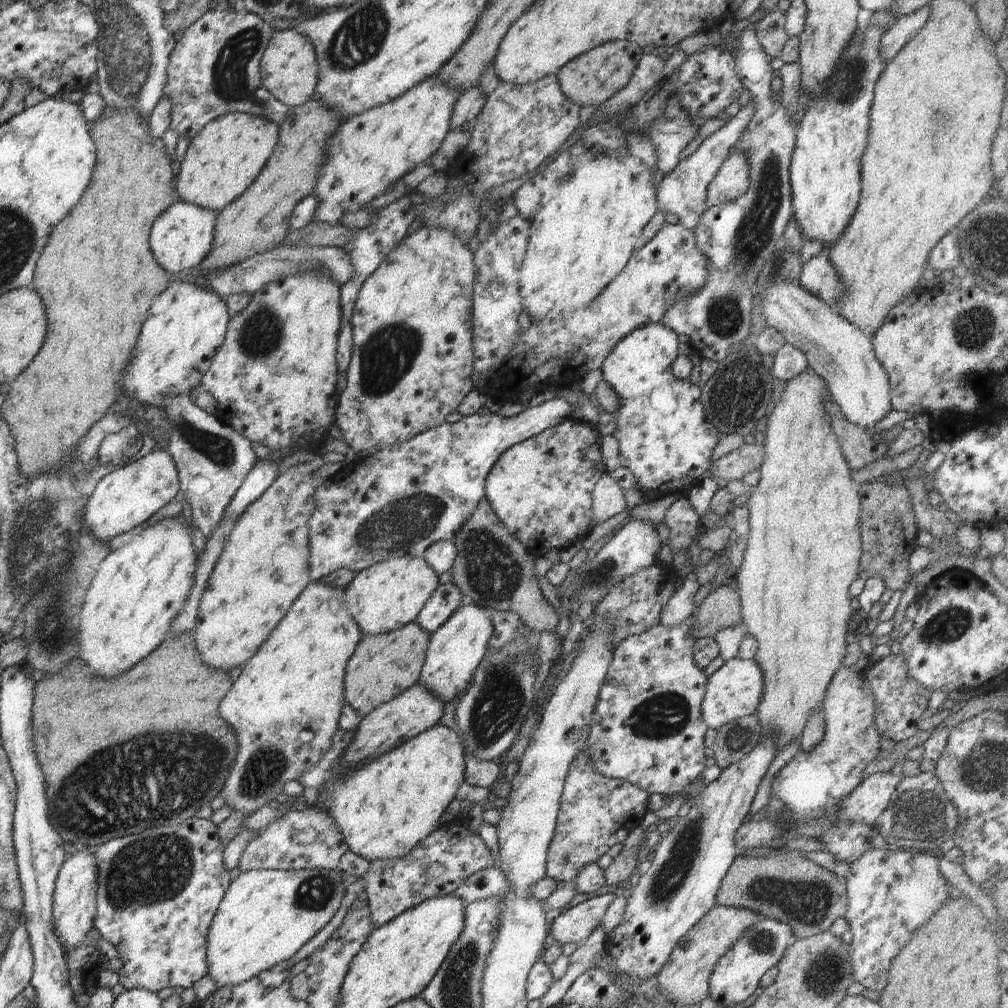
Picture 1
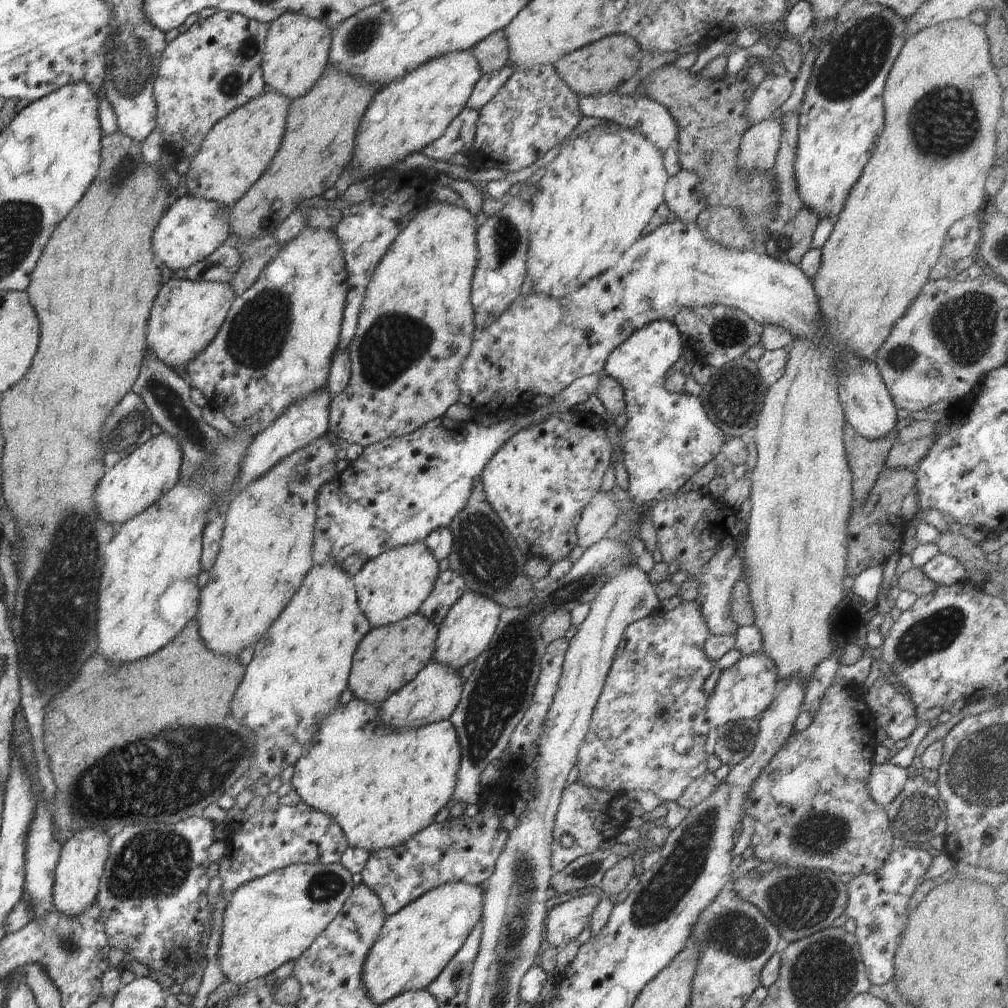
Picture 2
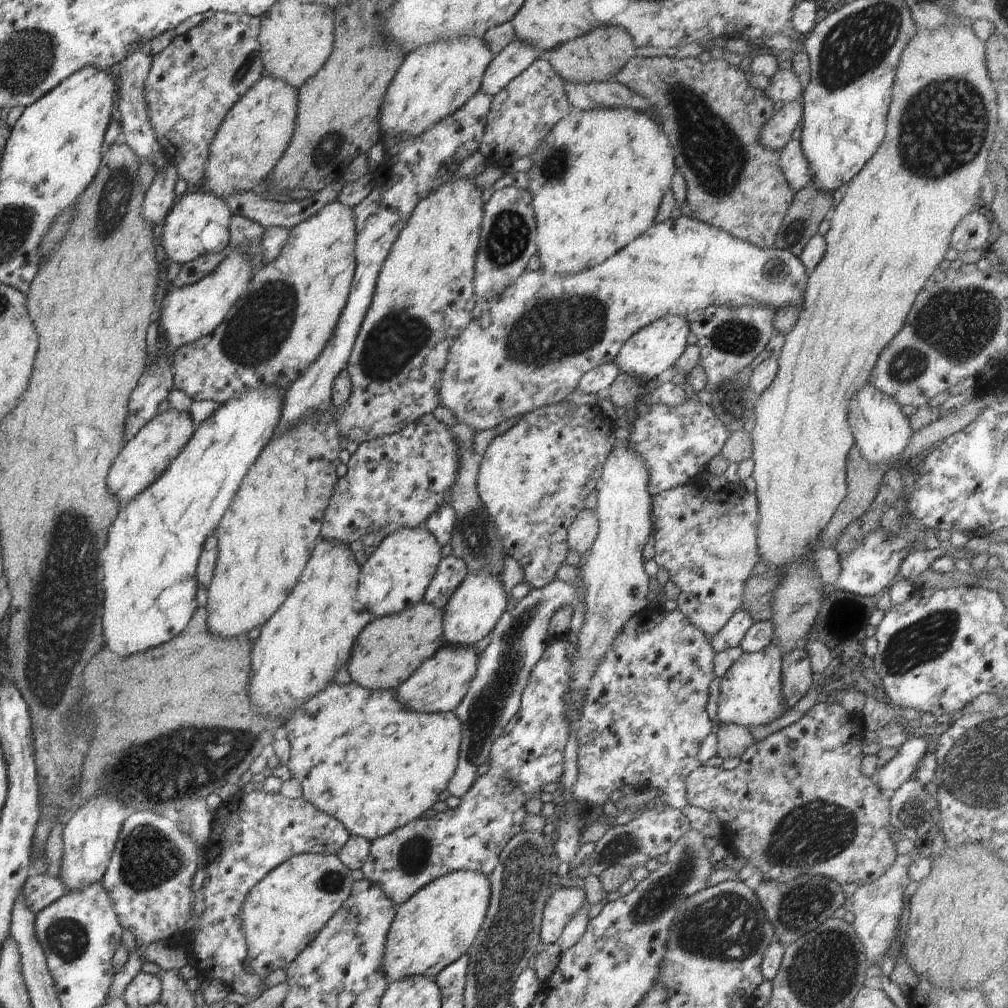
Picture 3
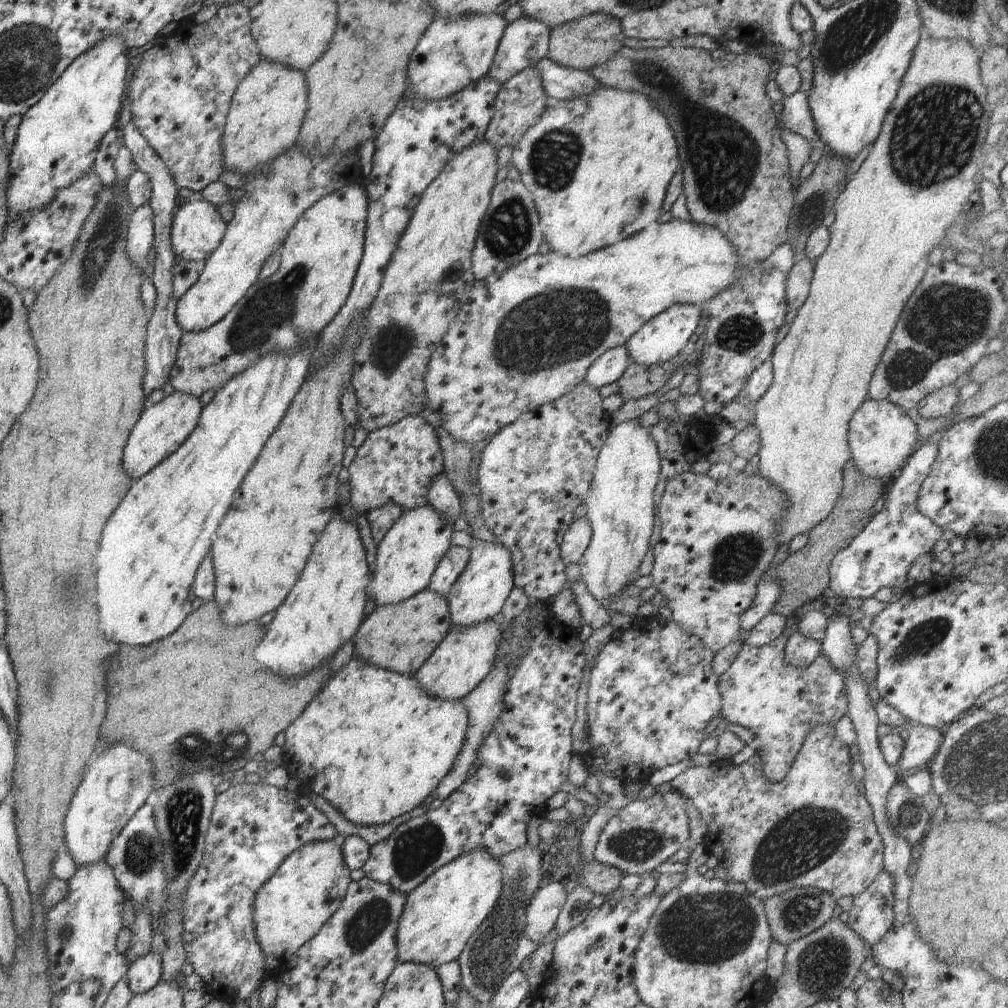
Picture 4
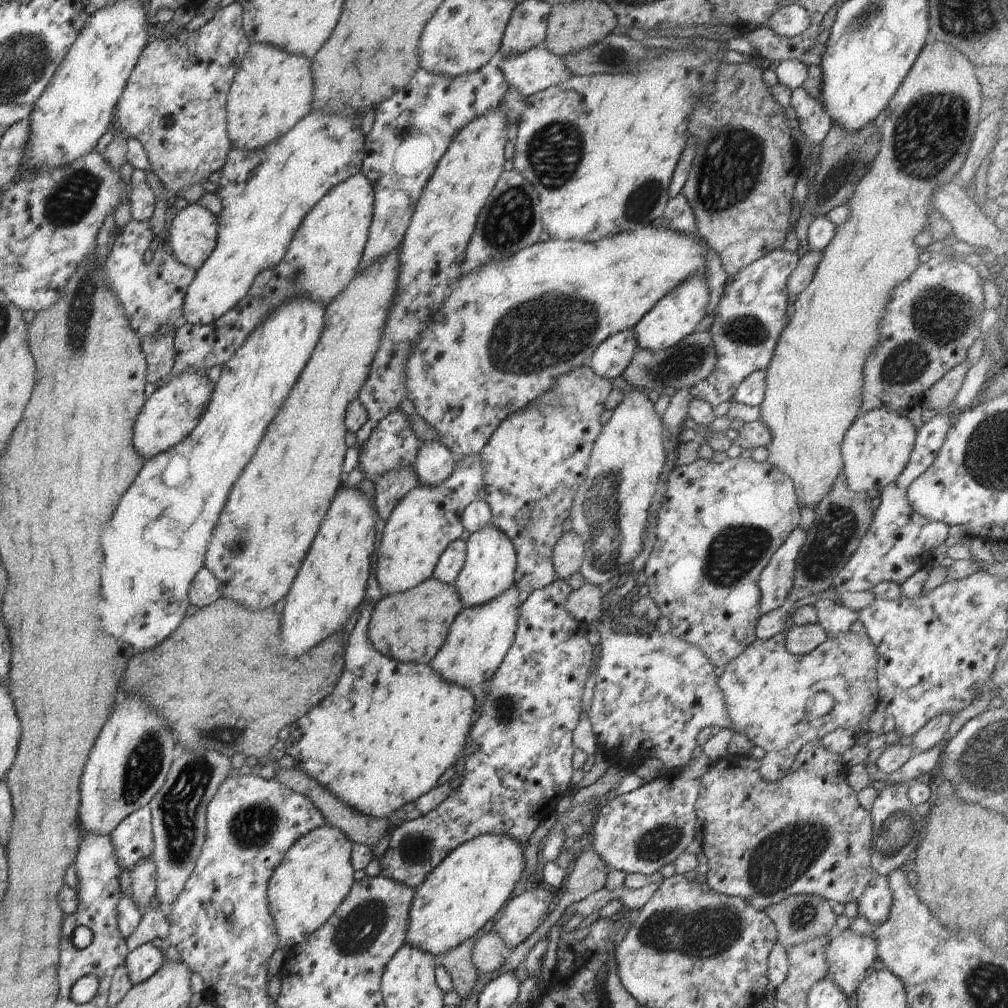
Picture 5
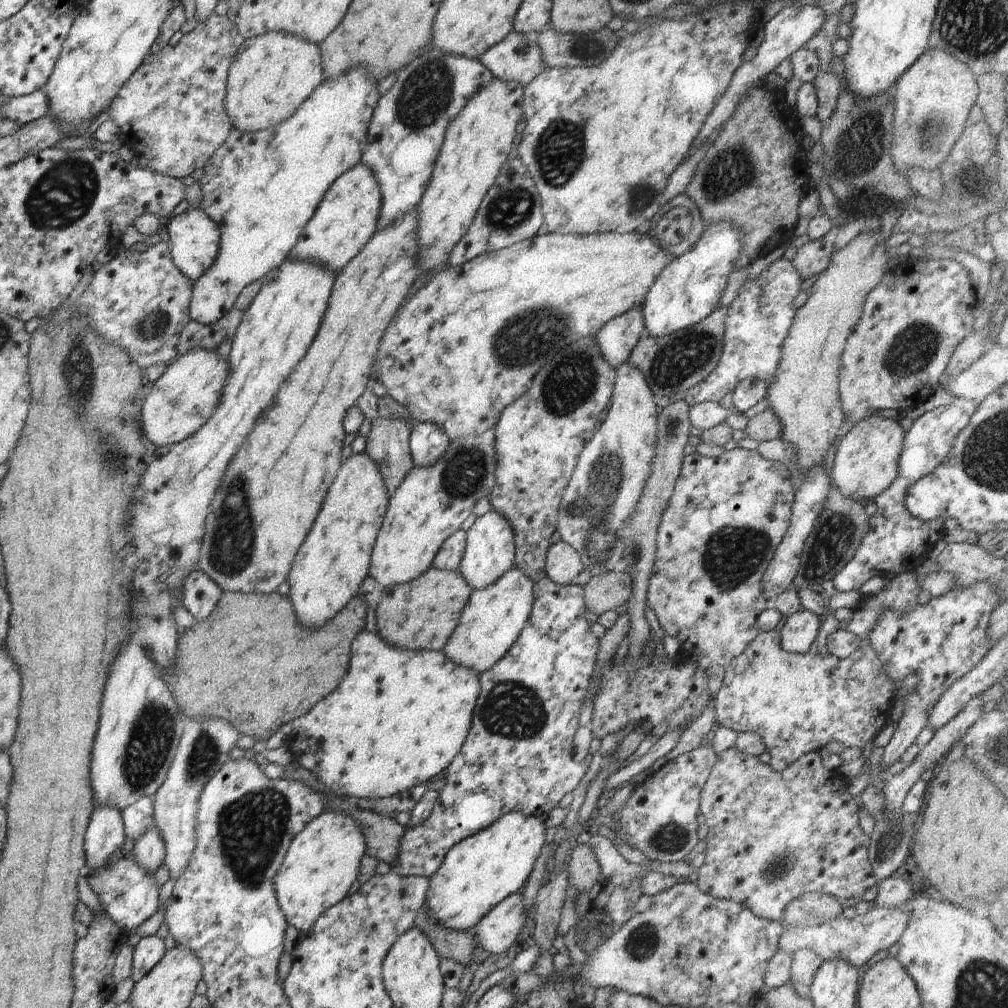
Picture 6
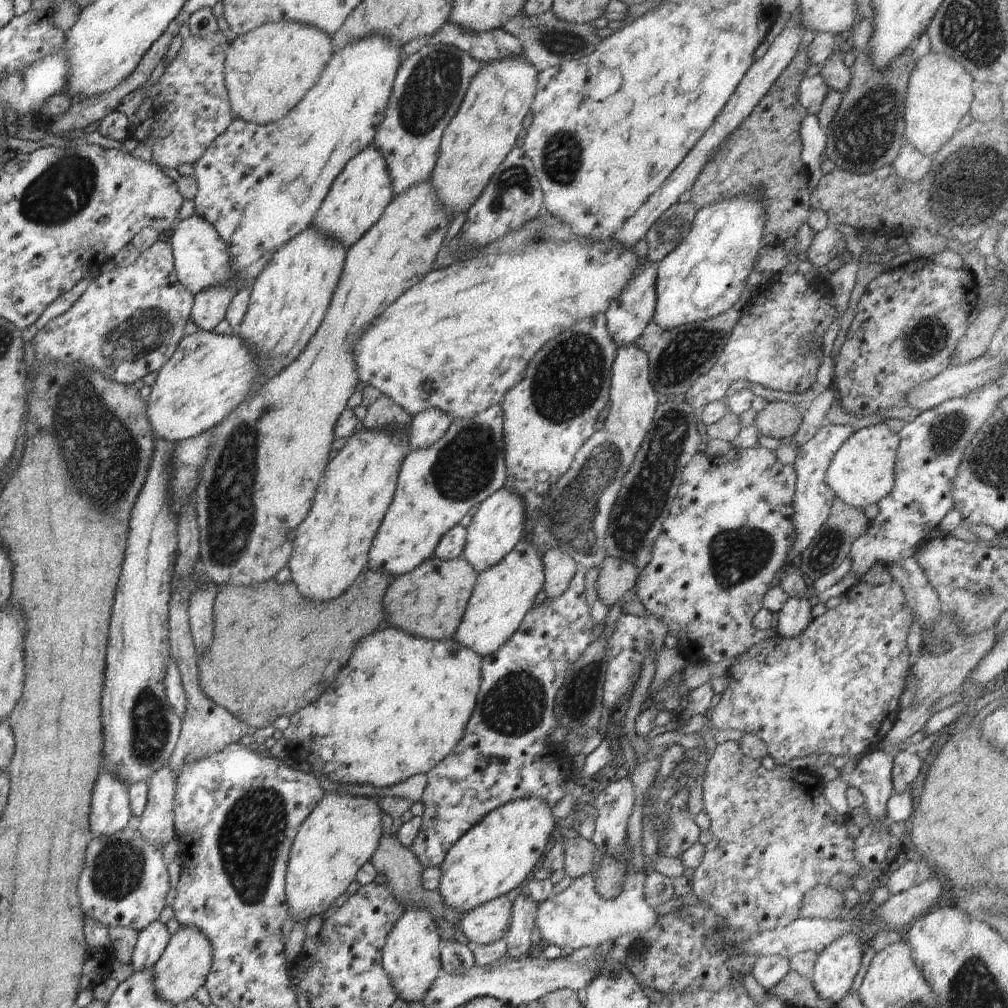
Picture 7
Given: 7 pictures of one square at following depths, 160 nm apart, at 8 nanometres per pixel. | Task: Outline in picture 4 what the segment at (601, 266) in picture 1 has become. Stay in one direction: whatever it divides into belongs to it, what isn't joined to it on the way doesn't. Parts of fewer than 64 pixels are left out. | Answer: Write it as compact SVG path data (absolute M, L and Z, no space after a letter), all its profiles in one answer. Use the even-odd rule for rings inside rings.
M604 86L585 97L555 100L513 148L511 160L531 192L544 240L560 256L590 254L656 222L664 192L681 168L674 133L657 104L642 93Z

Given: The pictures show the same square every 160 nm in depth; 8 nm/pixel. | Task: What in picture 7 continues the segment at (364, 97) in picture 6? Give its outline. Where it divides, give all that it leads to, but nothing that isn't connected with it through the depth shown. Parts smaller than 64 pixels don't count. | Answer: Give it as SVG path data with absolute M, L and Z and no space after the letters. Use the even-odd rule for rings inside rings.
M380 34L364 36L344 46L340 52L332 54L318 82L284 118L269 124L234 118L224 134L208 144L206 152L192 164L198 185L193 201L195 215L214 226L230 252L232 270L240 282L254 282L268 260L272 260L274 248L292 240L313 224L334 180L348 160L373 145L402 64L401 51L402 46ZM216 286L194 295L191 320L204 331L212 331L226 315L226 310L237 294L229 286Z

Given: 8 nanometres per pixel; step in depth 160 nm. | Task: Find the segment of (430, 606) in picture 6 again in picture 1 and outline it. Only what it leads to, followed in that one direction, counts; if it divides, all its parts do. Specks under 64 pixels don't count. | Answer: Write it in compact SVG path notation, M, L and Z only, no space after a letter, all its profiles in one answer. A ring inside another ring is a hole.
M416 622L389 633L363 635L345 668L345 702L363 717L418 684L430 637Z

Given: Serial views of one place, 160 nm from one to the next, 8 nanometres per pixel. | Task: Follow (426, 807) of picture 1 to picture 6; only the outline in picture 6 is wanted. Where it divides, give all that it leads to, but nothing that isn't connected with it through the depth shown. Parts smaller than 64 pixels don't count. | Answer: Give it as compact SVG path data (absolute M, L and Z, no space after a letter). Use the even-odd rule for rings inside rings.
M365 628L363 631L360 631L351 642L351 654L349 658L349 669L345 674L345 677L339 682L338 688L328 694L327 697L324 697L322 700L319 700L307 713L304 713L301 717L296 717L292 720L292 732L288 737L280 737L282 743L286 745L290 753L292 752L293 757L292 760L296 761L300 766L305 769L310 770L322 784L324 784L325 788L328 788L332 794L336 794L337 797L343 797L348 795L352 799L359 798L386 798L386 796L396 796L396 794L400 794L400 792L404 792L404 790L410 790L412 786L418 786L422 784L422 782L432 782L436 783L437 779L444 773L446 767L453 761L453 758L461 751L461 746L464 744L466 735L471 727L471 720L473 717L474 707L481 691L481 684L479 681L478 675L475 675L472 671L469 671L467 668L461 667L460 665L454 664L443 651L409 651L404 650L398 647L393 647L386 643L378 634L371 633L367 631Z

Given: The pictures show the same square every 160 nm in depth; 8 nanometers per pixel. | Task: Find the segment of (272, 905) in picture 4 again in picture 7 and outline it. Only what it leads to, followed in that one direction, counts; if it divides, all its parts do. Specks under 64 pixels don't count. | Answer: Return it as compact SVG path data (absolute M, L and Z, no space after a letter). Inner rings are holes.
M349 785L325 791L294 838L287 864L285 890L289 916L295 922L329 910L334 900L346 893L355 881L358 870L371 860L380 838L384 836L382 817L385 813L380 808L381 799L353 795L346 789Z

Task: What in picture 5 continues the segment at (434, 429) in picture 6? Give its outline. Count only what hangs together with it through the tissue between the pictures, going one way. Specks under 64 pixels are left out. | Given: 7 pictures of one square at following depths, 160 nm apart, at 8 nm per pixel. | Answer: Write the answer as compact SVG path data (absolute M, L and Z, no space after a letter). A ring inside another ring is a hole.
M439 440L422 443L412 469L426 487L439 487L452 476L456 455Z

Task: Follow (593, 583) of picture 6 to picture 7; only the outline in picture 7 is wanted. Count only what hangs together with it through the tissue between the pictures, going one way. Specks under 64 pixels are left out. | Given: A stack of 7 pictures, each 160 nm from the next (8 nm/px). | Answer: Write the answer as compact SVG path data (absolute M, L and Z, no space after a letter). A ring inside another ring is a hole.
M607 557L603 562L596 582L598 599L608 607L620 602L628 591L635 589L638 578L638 568L617 557Z

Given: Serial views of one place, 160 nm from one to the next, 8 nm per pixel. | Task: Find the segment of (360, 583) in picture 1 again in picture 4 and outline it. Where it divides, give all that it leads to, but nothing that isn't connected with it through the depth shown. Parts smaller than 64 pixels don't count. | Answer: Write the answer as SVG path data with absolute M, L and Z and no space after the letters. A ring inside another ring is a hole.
M426 504L404 513L392 525L392 528L388 529L377 546L375 572L367 586L368 596L371 596L377 606L398 604L428 588L433 572L438 568L446 551L451 547L450 535L454 531L453 528L454 526L450 525L449 521L442 519L435 509Z

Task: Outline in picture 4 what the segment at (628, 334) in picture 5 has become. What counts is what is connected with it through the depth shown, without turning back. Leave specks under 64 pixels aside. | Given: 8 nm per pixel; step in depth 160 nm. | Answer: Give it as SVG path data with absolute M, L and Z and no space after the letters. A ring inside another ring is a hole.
M625 346L614 347L595 360L595 363L587 370L584 382L595 389L604 388L616 382L630 363Z

